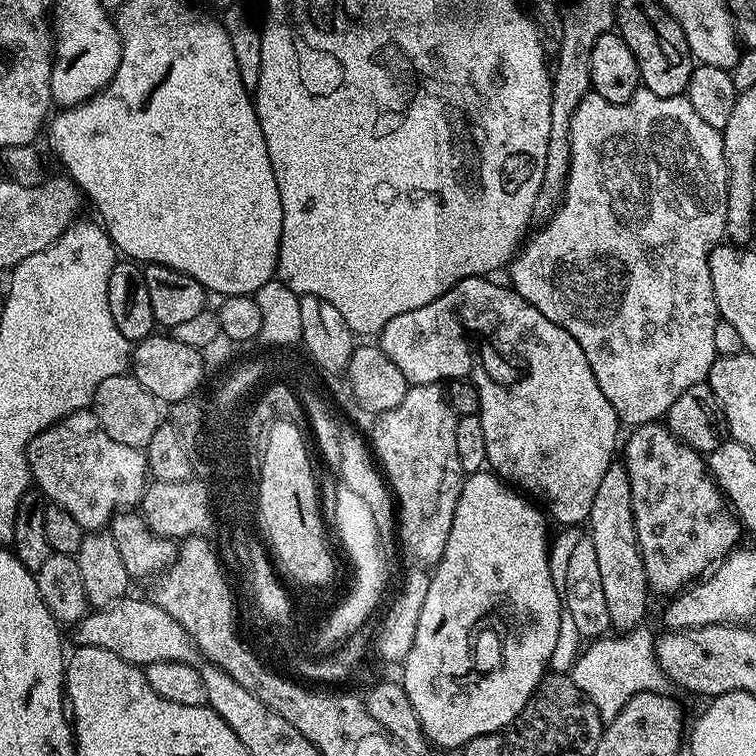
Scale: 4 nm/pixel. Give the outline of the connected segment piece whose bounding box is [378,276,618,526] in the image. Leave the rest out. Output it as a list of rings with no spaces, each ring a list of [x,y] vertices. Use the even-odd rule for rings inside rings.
[[[471,276],[465,280],[460,280],[453,288],[447,288],[434,302],[426,306],[418,306],[418,310],[406,310],[406,314],[398,314],[398,318],[390,318],[386,326],[378,333],[378,346],[402,370],[402,374],[407,378],[409,385],[413,384],[440,384],[450,380],[469,380],[480,392],[479,417],[482,422],[482,430],[486,434],[486,450],[488,451],[488,464],[493,473],[499,474],[505,481],[511,482],[517,489],[531,494],[533,497],[541,496],[544,499],[543,507],[547,515],[557,520],[560,526],[580,526],[585,523],[590,514],[590,506],[594,506],[594,494],[598,490],[598,482],[602,482],[602,474],[614,462],[612,451],[617,451],[616,428],[618,421],[614,406],[602,394],[602,386],[598,386],[598,378],[594,378],[594,370],[590,370],[590,362],[586,362],[586,354],[582,354],[582,346],[574,342],[562,326],[550,322],[546,314],[542,314],[526,298],[519,296],[511,287],[503,288],[500,284],[495,284],[495,279],[483,276]]]

